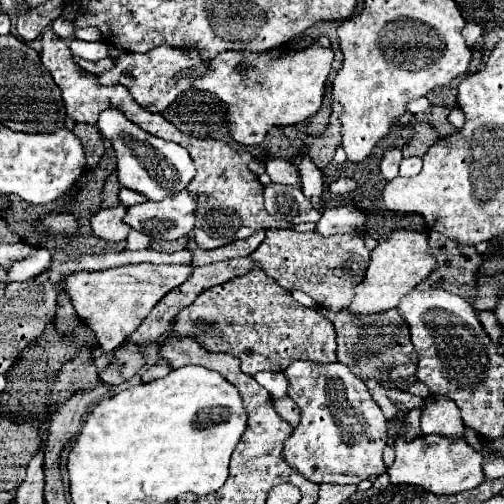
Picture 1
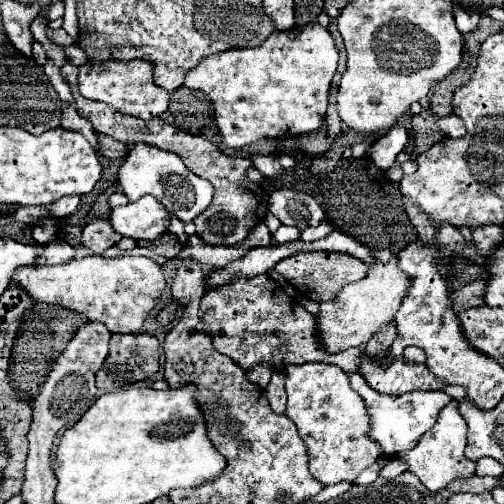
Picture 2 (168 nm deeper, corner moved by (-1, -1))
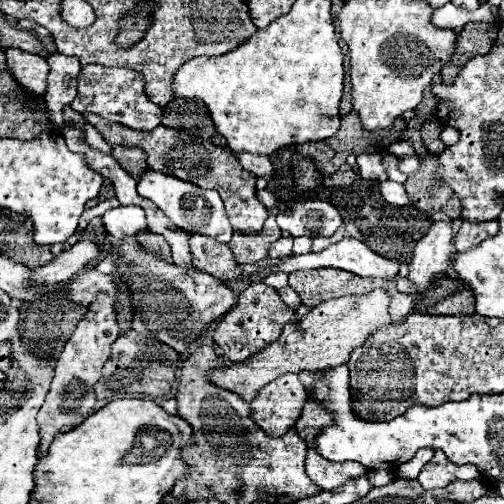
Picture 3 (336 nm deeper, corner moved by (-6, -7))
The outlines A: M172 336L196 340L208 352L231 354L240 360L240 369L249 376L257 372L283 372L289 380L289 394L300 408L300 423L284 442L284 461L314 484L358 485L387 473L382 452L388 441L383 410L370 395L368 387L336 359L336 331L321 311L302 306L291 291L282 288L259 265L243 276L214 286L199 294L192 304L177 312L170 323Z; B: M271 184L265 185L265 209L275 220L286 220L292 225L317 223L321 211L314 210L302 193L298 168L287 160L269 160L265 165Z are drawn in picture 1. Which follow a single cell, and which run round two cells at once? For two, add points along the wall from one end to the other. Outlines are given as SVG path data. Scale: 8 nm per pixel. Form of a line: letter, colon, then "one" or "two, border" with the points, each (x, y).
A: two, border (337, 361), (318, 362), (300, 359), (294, 361), (284, 372)
B: two, border (272, 182), (286, 184), (299, 186)

